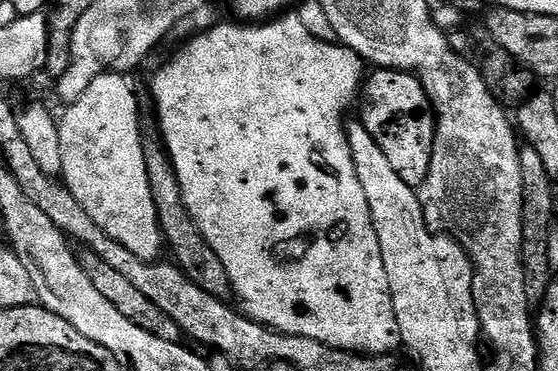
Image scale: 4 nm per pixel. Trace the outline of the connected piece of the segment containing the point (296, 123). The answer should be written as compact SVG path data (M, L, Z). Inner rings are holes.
M275 17L270 20L271 27L263 21L255 21L250 25L244 25L242 22L235 22L234 27L211 27L208 31L203 31L200 35L195 35L159 72L155 75L155 80L151 83L151 95L155 98L155 111L159 121L159 134L163 145L166 147L169 157L173 161L173 169L177 173L177 181L181 185L181 197L187 206L187 212L191 215L191 220L197 225L197 229L209 241L213 253L221 261L221 265L227 274L227 281L232 292L239 294L242 310L250 319L256 319L258 323L263 323L267 327L272 327L275 331L280 331L286 335L296 335L297 337L313 337L313 341L321 341L325 345L335 347L338 351L354 351L364 355L387 355L395 353L401 347L401 329L397 329L397 313L393 313L393 297L389 289L389 273L385 273L385 261L381 257L381 241L377 241L377 229L373 229L373 217L369 209L369 201L365 201L365 189L361 189L361 181L357 181L357 169L353 169L353 153L349 151L349 141L345 137L345 118L343 114L347 111L347 106L351 103L351 98L356 98L361 84L365 79L365 61L355 51L350 51L348 47L336 43L326 43L313 36L299 18L282 20L281 17Z

